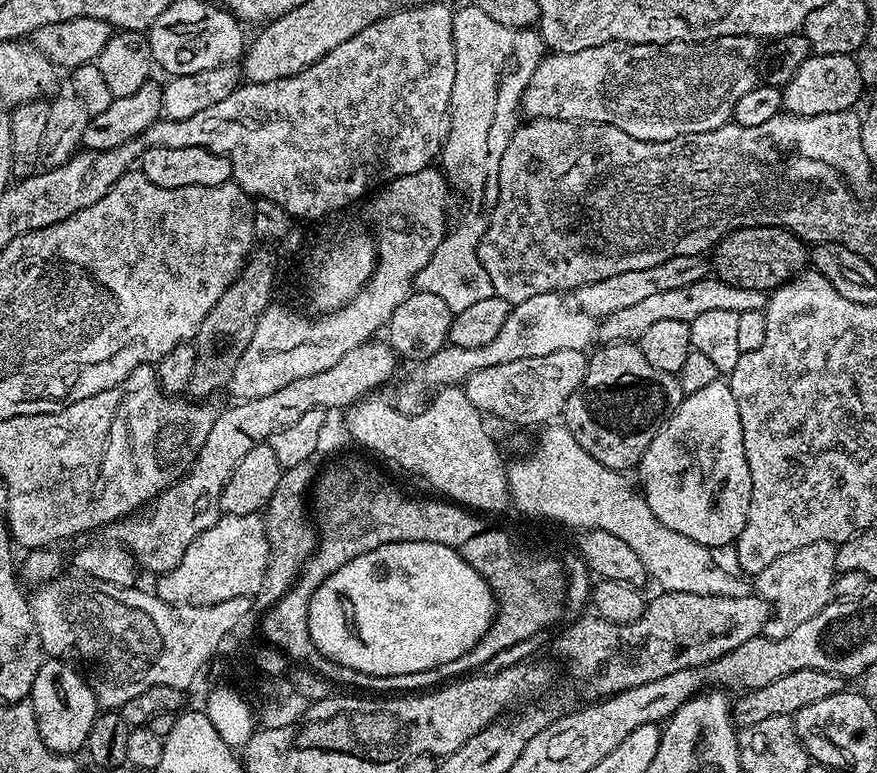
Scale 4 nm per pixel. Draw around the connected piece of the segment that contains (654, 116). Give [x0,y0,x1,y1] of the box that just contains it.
[519,36,761,140]

